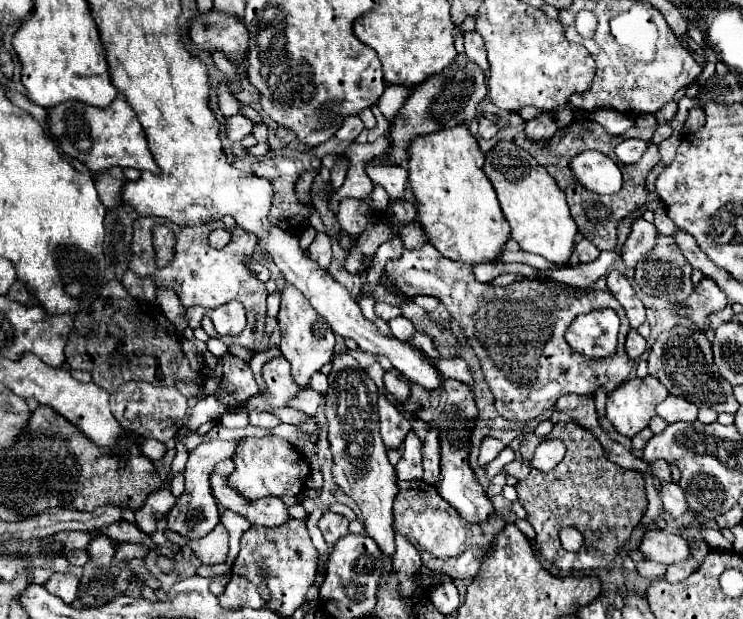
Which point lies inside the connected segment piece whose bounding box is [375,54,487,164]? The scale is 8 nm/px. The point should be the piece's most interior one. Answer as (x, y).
(449, 98)

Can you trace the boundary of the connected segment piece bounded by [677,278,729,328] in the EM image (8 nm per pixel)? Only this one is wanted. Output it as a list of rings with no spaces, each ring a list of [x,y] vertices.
[[[703,278],[695,292],[689,296],[689,300],[685,300],[683,304],[677,306],[677,310],[685,316],[689,316],[693,322],[697,322],[699,328],[705,328],[709,322],[709,314],[723,310],[727,306],[727,296],[717,288],[717,284],[709,278]]]

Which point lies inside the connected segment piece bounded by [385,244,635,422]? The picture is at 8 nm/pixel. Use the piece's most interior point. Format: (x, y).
(528, 365)

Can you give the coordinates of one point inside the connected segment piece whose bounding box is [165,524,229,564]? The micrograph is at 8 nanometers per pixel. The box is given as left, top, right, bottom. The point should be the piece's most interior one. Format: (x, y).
(213, 548)

